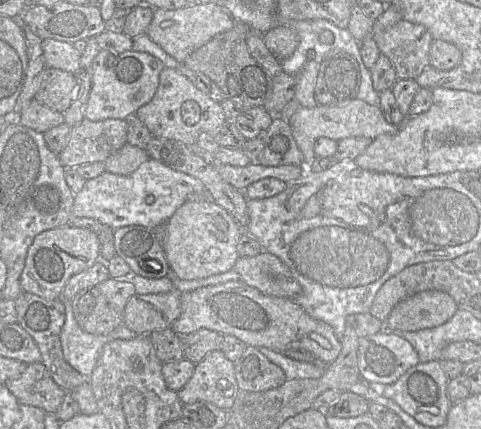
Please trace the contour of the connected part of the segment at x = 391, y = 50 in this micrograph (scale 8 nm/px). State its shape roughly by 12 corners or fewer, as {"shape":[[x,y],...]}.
{"shape":[[402,19],[370,36],[397,79],[429,65],[433,37]]}

